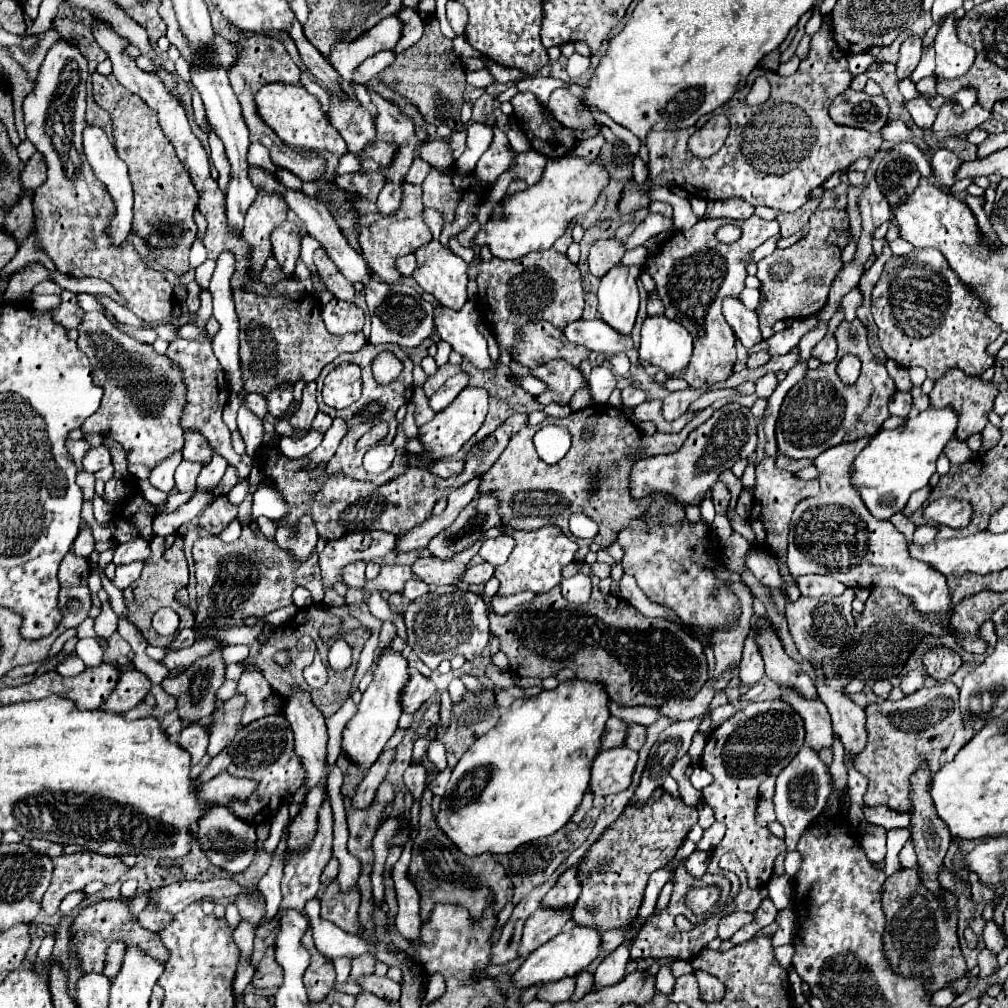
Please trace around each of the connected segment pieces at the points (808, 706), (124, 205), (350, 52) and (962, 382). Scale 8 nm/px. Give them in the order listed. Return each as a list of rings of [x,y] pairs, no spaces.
[[[781,687],[783,699],[791,703],[791,707],[803,717],[805,721],[805,743],[811,749],[821,749],[821,747],[831,747],[833,741],[833,727],[831,727],[831,717],[821,699],[803,699],[799,693],[793,689]]]
[[[87,125],[83,129],[83,147],[85,147],[85,155],[87,155],[87,161],[91,163],[91,169],[93,173],[99,177],[99,181],[109,181],[105,183],[113,201],[115,201],[115,207],[117,207],[117,213],[111,221],[111,227],[109,227],[109,233],[115,241],[115,245],[121,245],[125,241],[125,237],[129,235],[129,229],[131,229],[131,219],[133,219],[133,189],[131,189],[131,181],[129,181],[129,173],[127,173],[127,165],[117,157],[115,153],[115,145],[113,141],[105,135],[105,131],[97,125]]]
[[[391,15],[391,17],[383,19],[379,25],[375,25],[373,29],[369,29],[367,33],[363,33],[361,37],[357,37],[353,43],[339,43],[331,53],[331,65],[351,85],[351,89],[355,91],[355,97],[369,109],[371,115],[373,115],[375,107],[367,99],[369,97],[367,87],[361,83],[355,83],[353,73],[367,57],[371,57],[379,51],[385,51],[385,49],[395,49],[397,41],[403,35],[403,27],[405,27],[405,23],[401,21],[401,17]]]
[[[949,369],[947,375],[943,375],[935,381],[935,387],[929,393],[929,399],[931,399],[933,407],[951,405],[959,413],[959,425],[955,431],[955,437],[965,441],[969,435],[981,433],[985,429],[985,425],[989,421],[989,413],[993,411],[993,401],[997,397],[997,393],[999,393],[999,389],[993,381],[983,381],[981,377],[967,375],[961,369]]]

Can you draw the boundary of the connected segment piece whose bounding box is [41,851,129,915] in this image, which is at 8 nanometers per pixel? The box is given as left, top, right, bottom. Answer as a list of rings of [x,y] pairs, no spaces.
[[[85,851],[85,853],[71,853],[71,855],[61,855],[61,857],[53,857],[53,879],[51,879],[51,885],[49,889],[45,891],[45,897],[43,897],[43,903],[41,903],[41,909],[47,913],[47,915],[55,915],[59,911],[59,903],[63,901],[65,895],[69,895],[71,891],[79,891],[83,889],[87,883],[91,881],[103,881],[103,883],[117,883],[119,877],[123,877],[129,867],[119,861],[119,859],[113,859],[113,857],[105,857],[105,855],[99,855],[99,853],[93,853],[93,851]]]

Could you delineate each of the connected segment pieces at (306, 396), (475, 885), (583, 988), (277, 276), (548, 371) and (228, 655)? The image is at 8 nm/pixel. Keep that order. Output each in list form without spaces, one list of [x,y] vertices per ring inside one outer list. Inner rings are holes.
[[[311,382],[303,389],[301,407],[289,419],[289,423],[293,425],[293,429],[305,429],[311,425],[315,413],[317,413],[316,383]]]
[[[439,769],[427,771],[427,785],[421,799],[421,819],[419,819],[419,837],[413,843],[413,859],[409,865],[409,877],[415,881],[415,887],[421,895],[421,919],[427,921],[429,911],[435,903],[455,903],[469,909],[473,919],[479,919],[489,893],[495,895],[495,913],[499,913],[505,903],[513,897],[513,885],[507,877],[503,865],[495,859],[493,853],[483,853],[483,857],[467,857],[465,853],[459,853],[455,849],[455,843],[445,837],[445,833],[439,829],[433,813],[431,813],[431,799],[433,793],[429,789],[429,783],[439,775]]]
[[[581,971],[581,973],[577,975],[577,989],[575,989],[571,1001],[579,1001],[581,997],[585,997],[585,995],[593,989],[593,985],[595,985],[593,973],[589,973],[589,971]]]
[[[271,257],[271,259],[265,263],[265,269],[263,269],[263,273],[259,275],[259,281],[265,281],[265,283],[277,283],[277,281],[281,281],[281,279],[285,279],[285,275],[281,273],[277,261]]]
[[[549,361],[549,363],[533,369],[531,373],[535,377],[539,377],[541,381],[545,381],[551,389],[549,393],[543,393],[537,397],[539,403],[543,403],[543,405],[547,405],[551,401],[569,403],[571,395],[583,385],[581,371],[565,361]]]
[[[228,645],[222,651],[225,665],[238,663],[245,660],[249,655],[249,647],[247,645]]]

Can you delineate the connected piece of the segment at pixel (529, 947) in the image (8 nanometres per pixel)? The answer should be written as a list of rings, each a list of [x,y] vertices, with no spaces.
[[[539,907],[525,923],[523,939],[519,945],[519,955],[529,955],[549,939],[553,939],[565,923],[571,919],[571,909],[547,909]]]

